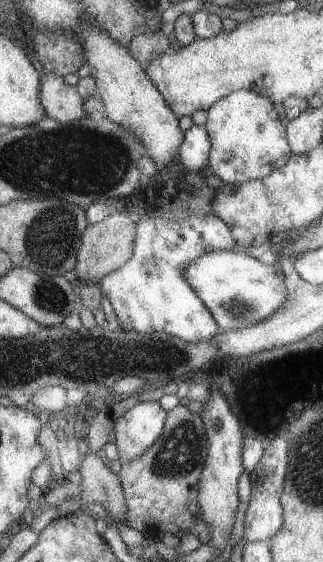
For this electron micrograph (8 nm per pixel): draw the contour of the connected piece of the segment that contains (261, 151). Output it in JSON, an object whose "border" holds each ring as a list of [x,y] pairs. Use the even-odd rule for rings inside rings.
{"border":[[[238,90],[213,103],[206,110],[203,128],[209,137],[206,166],[224,184],[238,185],[267,176],[280,169],[292,154],[273,103],[256,92]]]}

